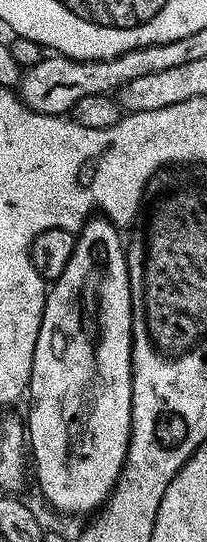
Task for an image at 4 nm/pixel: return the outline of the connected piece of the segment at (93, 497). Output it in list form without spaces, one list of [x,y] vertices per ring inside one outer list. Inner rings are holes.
[[[94,215],[77,230],[72,259],[68,267],[49,286],[44,303],[44,315],[40,323],[40,335],[36,335],[36,351],[32,355],[32,375],[30,376],[30,421],[25,422],[28,434],[28,457],[32,462],[32,477],[38,480],[38,489],[42,497],[58,513],[93,514],[106,504],[107,497],[114,490],[114,484],[122,474],[126,462],[126,452],[130,446],[130,424],[132,423],[132,299],[130,298],[130,276],[128,263],[122,245],[119,226],[113,225],[101,215]]]

